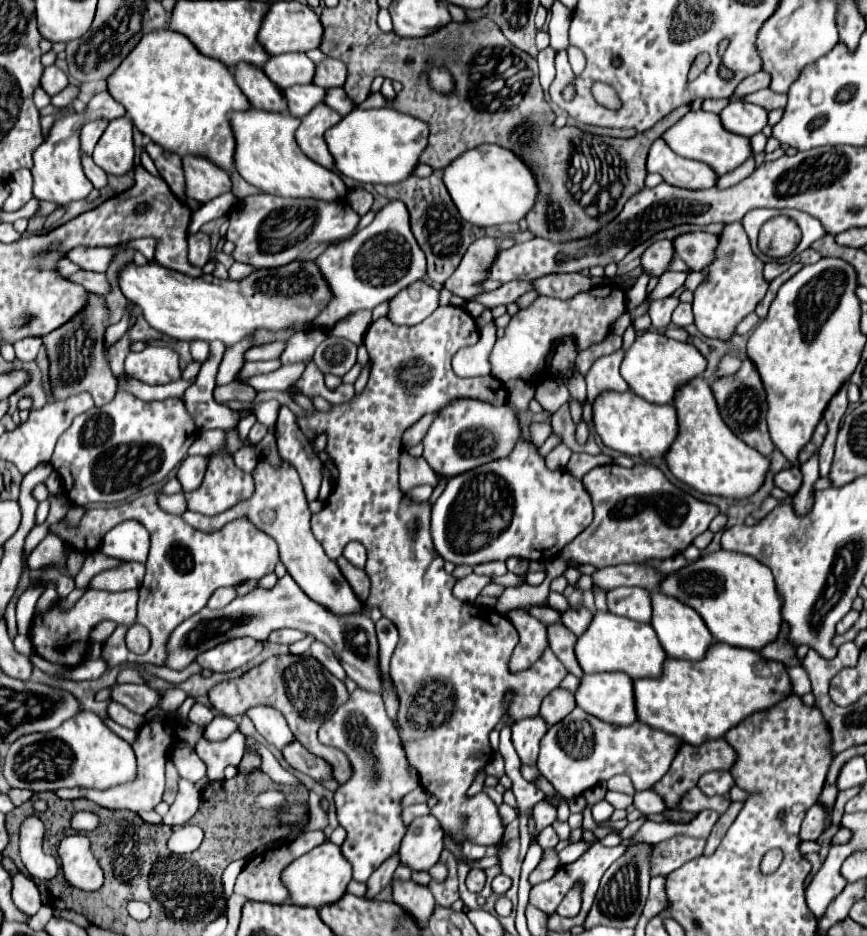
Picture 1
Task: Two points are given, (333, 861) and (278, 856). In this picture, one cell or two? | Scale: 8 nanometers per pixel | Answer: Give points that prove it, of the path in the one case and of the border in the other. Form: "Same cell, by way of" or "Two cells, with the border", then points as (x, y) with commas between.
Two cells, with the border (290, 902), (289, 892), (281, 883), (281, 873), (285, 867), (289, 866), (289, 863), (324, 843), (326, 841), (324, 831)

